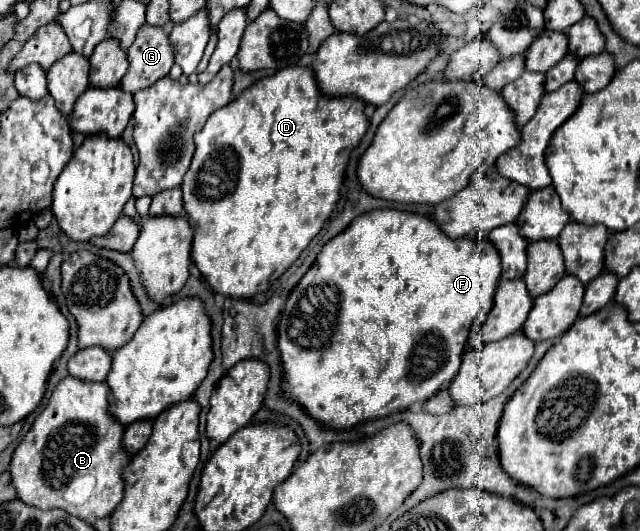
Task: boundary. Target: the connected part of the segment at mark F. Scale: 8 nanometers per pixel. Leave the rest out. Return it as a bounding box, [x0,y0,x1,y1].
[278,210,500,428]

